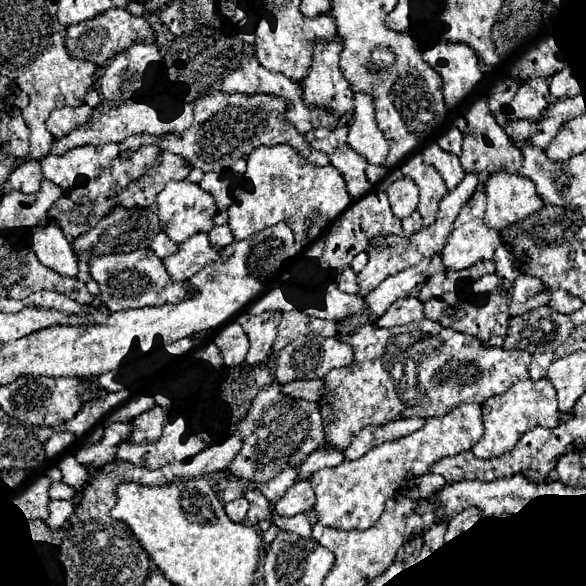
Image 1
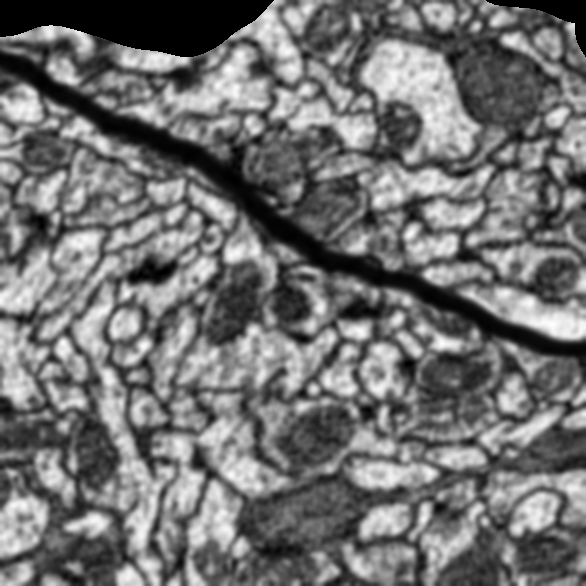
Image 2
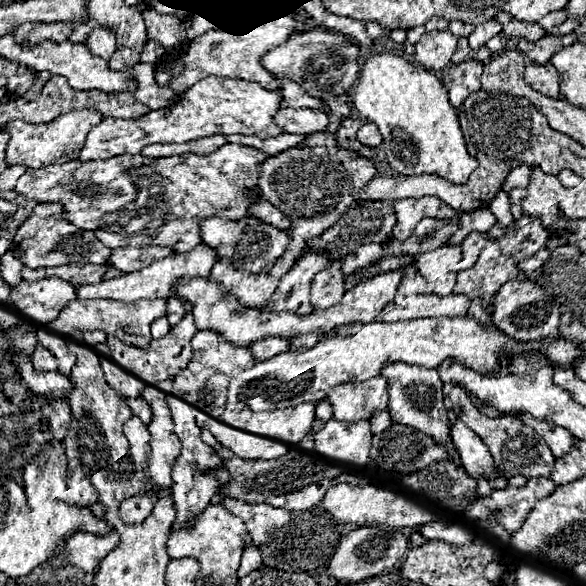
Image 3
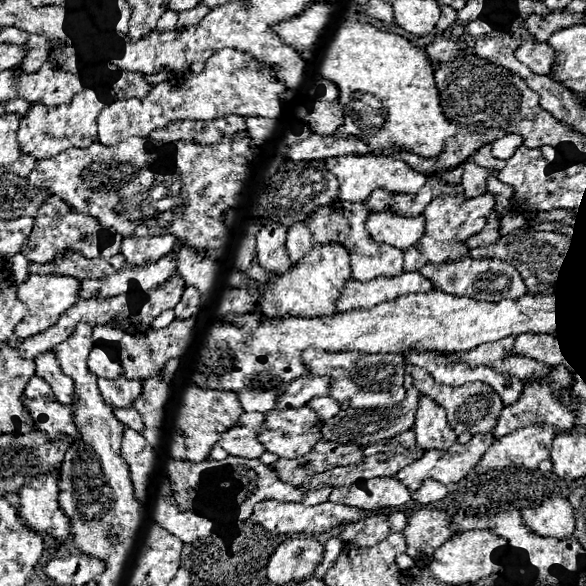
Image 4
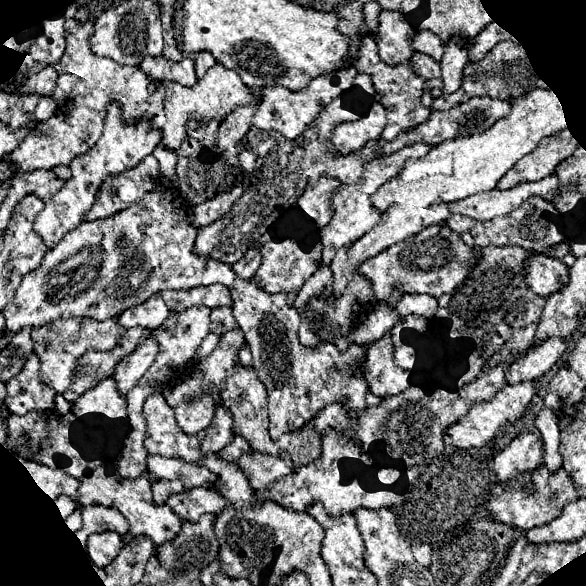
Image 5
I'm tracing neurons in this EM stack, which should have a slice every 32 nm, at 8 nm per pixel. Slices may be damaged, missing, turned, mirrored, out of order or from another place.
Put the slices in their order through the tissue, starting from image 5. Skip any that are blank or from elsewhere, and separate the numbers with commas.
5, 2, 4, 1, 3

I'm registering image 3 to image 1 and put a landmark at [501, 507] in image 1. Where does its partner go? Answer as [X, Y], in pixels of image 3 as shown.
[95, 62]

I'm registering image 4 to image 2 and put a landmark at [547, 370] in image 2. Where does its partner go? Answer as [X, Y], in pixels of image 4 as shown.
[466, 403]

